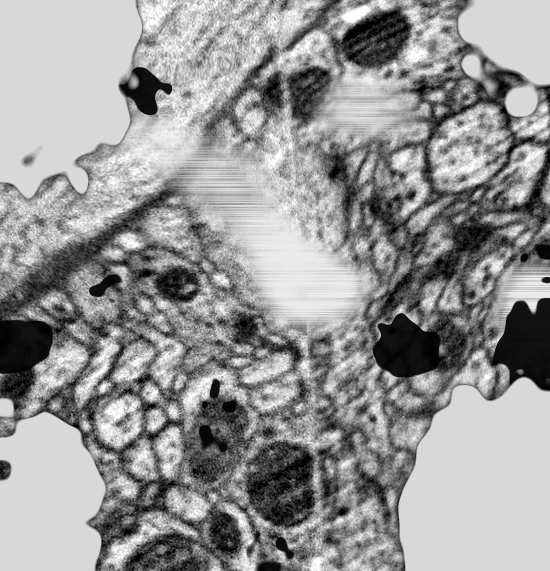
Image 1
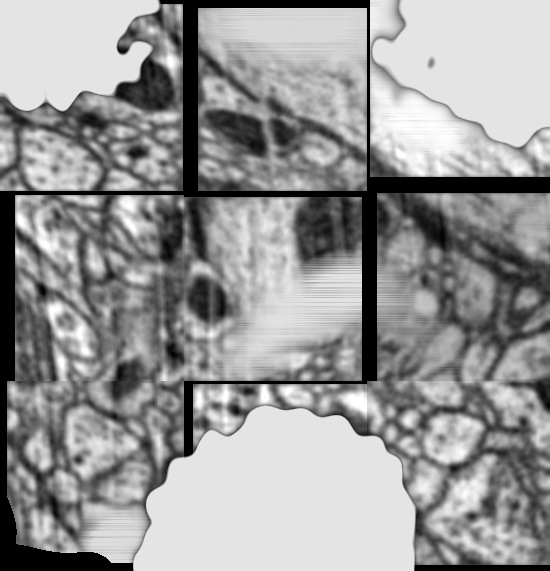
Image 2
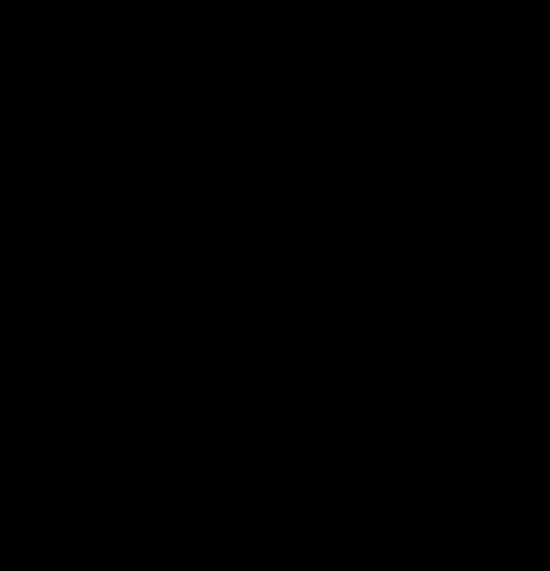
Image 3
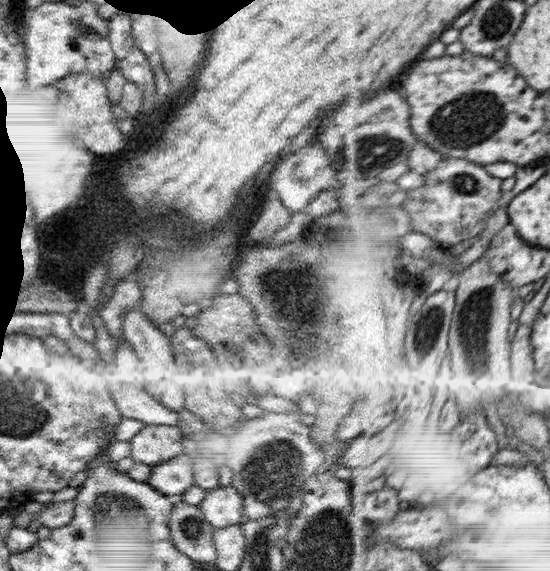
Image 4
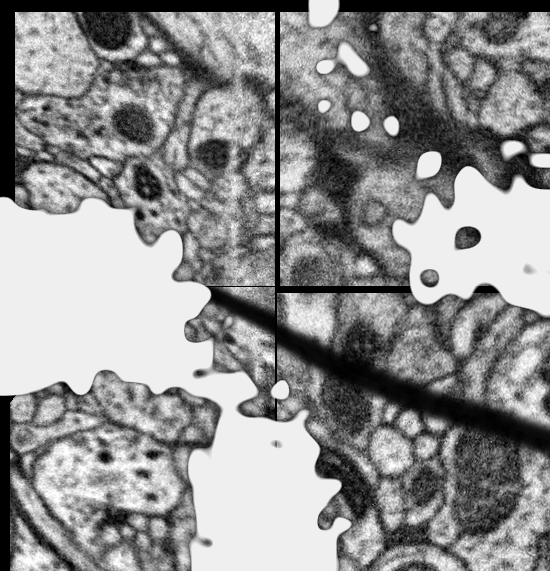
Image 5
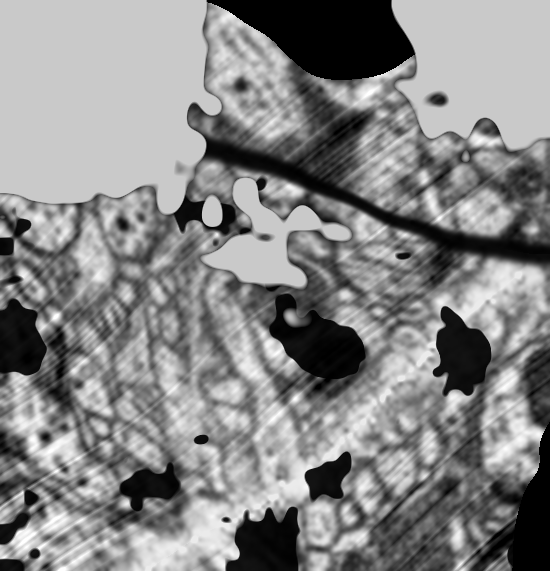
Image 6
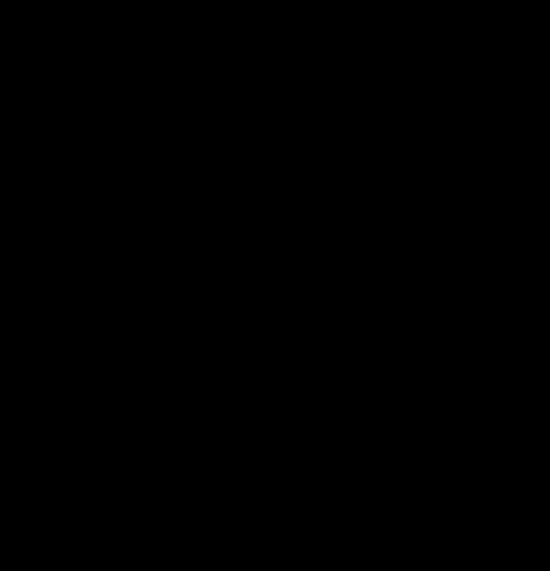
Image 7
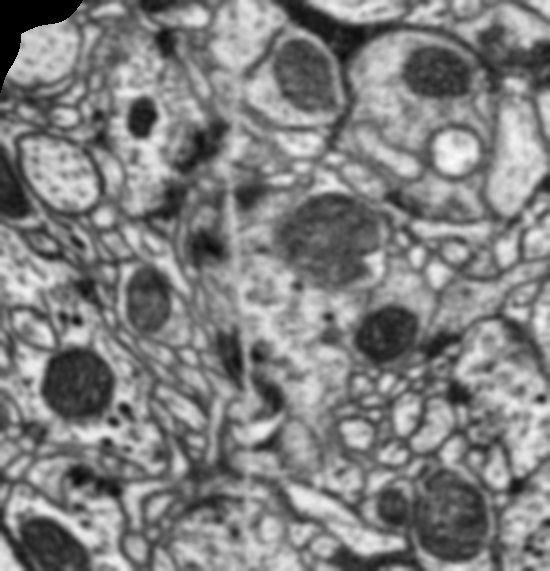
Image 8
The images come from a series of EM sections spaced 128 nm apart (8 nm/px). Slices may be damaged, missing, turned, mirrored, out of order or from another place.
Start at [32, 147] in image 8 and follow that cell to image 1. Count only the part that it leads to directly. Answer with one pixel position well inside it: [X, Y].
[467, 151]

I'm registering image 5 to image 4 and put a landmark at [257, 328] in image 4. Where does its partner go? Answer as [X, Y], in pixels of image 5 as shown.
[338, 307]

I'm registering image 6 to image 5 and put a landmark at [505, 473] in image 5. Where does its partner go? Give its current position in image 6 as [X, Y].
[433, 556]

